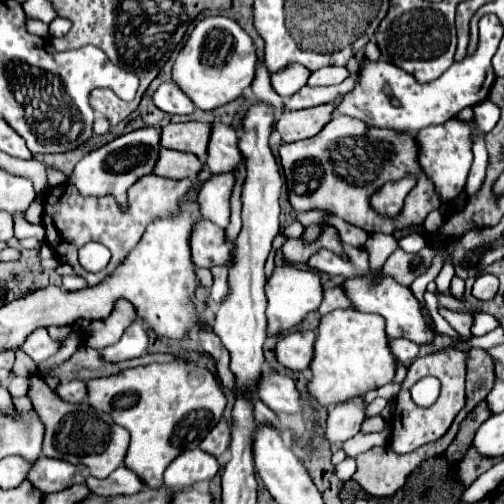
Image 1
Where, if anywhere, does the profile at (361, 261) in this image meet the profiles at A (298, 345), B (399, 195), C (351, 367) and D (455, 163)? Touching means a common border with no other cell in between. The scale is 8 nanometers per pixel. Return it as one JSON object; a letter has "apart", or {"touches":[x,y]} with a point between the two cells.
{"A":"apart","B":"apart","C":{"touches":[373,313]},"D":"apart"}

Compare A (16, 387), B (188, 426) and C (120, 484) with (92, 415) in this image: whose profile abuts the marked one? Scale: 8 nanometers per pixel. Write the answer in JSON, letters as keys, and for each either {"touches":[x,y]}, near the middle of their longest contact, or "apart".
{"A":{"touches":[29,385]},"B":{"touches":[114,423]},"C":{"touches":[103,477]}}

